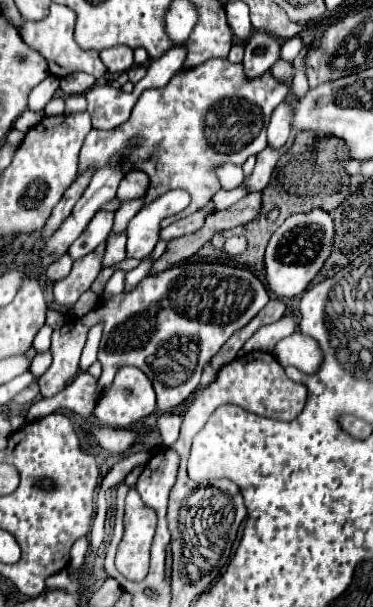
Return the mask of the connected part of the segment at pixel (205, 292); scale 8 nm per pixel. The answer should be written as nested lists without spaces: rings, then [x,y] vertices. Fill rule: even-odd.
[[[185,260],[159,274],[145,276],[131,292],[105,298],[83,318],[65,322],[53,332],[51,368],[39,378],[27,372],[17,380],[37,380],[43,398],[59,394],[67,386],[67,380],[79,372],[79,358],[91,326],[103,322],[103,338],[99,346],[103,388],[113,382],[119,368],[135,366],[153,382],[157,392],[157,408],[161,412],[169,412],[181,406],[191,392],[195,392],[205,364],[231,338],[231,334],[243,328],[267,302],[269,290],[249,268],[237,268],[223,262]],[[195,346],[199,348],[197,364]]]

